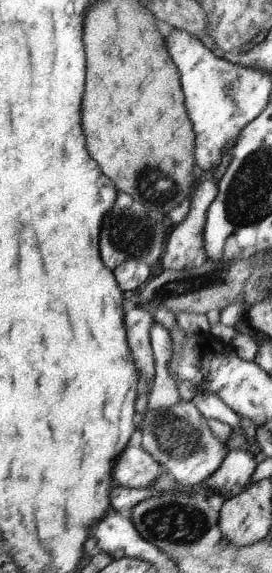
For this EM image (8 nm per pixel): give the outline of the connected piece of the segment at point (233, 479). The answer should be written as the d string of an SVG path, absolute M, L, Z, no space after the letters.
M244 449L227 450L220 467L204 482L224 494L224 499L238 495L246 487L256 467L254 456Z

